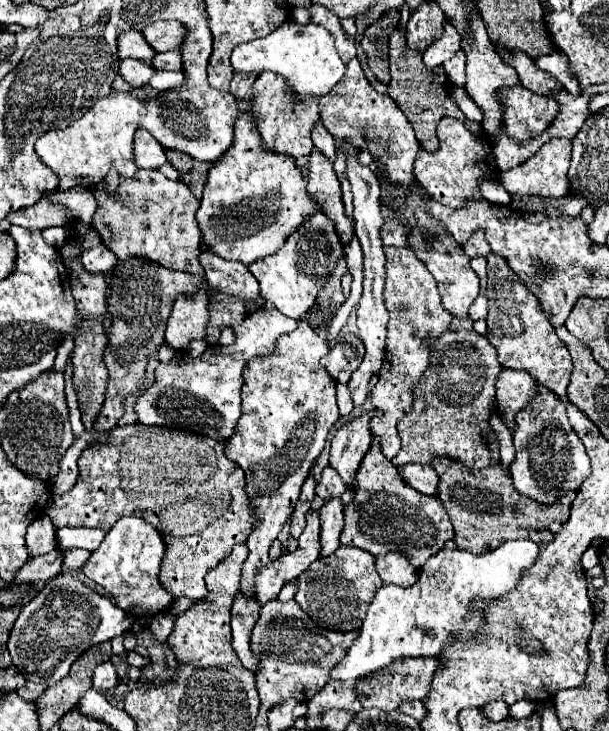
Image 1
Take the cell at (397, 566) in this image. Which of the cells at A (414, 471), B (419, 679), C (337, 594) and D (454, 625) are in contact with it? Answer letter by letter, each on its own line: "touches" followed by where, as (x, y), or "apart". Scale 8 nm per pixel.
A: apart
B: apart
C: touches (376, 571)
D: touches (402, 586)

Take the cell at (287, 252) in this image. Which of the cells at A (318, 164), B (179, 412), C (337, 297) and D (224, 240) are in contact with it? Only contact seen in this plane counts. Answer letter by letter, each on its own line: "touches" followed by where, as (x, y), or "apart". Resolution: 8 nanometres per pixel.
A: touches (334, 227)
B: touches (285, 315)
C: touches (324, 282)
D: touches (286, 238)

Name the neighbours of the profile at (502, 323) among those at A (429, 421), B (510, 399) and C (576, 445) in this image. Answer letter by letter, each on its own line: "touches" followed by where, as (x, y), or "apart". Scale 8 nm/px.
A: touches (495, 350)
B: touches (524, 371)
C: touches (552, 391)

